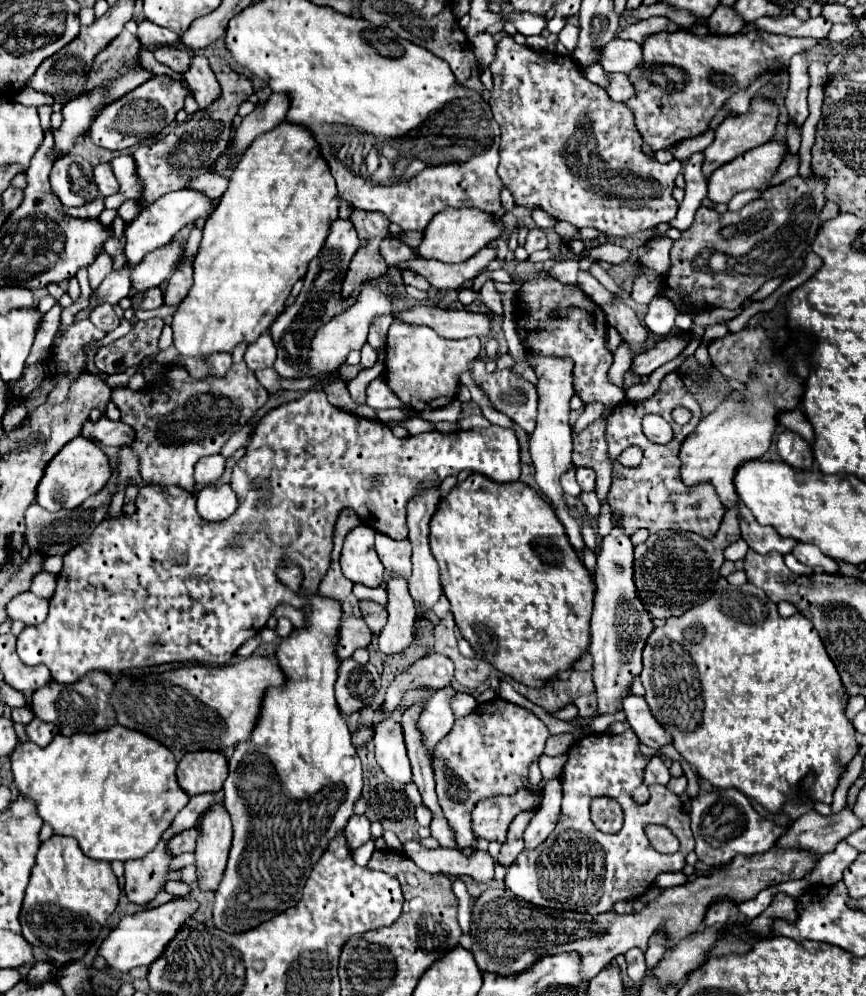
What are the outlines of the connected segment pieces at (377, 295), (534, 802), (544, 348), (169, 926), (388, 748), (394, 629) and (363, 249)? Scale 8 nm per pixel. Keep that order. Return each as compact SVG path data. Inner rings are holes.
M366 284L356 300L356 304L346 310L344 314L338 314L334 316L328 324L320 326L310 342L310 354L308 354L308 368L310 368L310 376L318 376L322 372L334 372L338 370L344 362L346 362L346 356L352 352L352 350L360 350L364 344L366 344L366 336L368 336L368 328L370 328L370 322L374 316L378 314L392 314L392 300L390 296L382 294L376 286L372 284Z
M518 788L514 796L498 796L486 798L476 804L472 812L472 830L478 838L498 840L500 844L506 840L508 826L514 816L524 810L534 810L540 806L540 790L536 788Z
M544 276L524 282L518 292L522 318L518 318L518 336L524 348L538 350L552 356L568 356L574 360L574 388L576 394L588 402L602 402L616 406L626 398L624 390L608 382L612 354L606 348L606 320L602 310L578 286L564 286L558 280ZM544 324L544 326L542 326Z
M180 896L172 898L166 904L156 906L154 910L142 910L132 916L124 916L120 924L108 934L108 938L102 942L98 954L104 956L108 962L108 968L116 972L128 972L134 966L150 966L154 960L158 960L168 944L174 940L174 936L186 926L186 920L198 910L200 902L192 896Z
M390 714L388 718L380 720L374 726L374 750L376 750L376 762L380 770L390 780L396 780L402 784L412 782L410 760L406 756L404 732L398 716Z
M394 578L388 582L388 624L378 636L384 654L402 654L412 642L412 624L416 616L414 600L410 600L408 582Z
M354 210L350 220L356 226L360 248L350 262L350 268L342 282L342 298L350 298L362 284L372 282L388 272L388 264L382 260L380 242L388 236L390 220L376 212Z

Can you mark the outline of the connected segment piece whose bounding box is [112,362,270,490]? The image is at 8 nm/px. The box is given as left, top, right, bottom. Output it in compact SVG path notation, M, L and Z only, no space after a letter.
M168 362L162 366L162 372L154 380L154 384L146 386L144 390L134 392L128 386L112 390L112 402L122 412L120 420L130 424L136 430L136 440L132 442L130 448L132 448L132 452L138 454L140 476L152 484L160 484L160 486L178 484L186 490L192 490L192 486L194 486L194 476L192 476L194 464L202 456L218 454L222 444L230 438L230 434L236 432L238 428L242 428L256 414L256 410L266 404L268 396L270 396L268 390L256 380L254 372L244 362L232 364L232 368L222 378L208 376L206 380L196 380L190 376L190 372L182 364Z

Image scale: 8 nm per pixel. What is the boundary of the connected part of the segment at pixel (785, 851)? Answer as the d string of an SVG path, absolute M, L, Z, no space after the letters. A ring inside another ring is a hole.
M772 848L762 856L754 856L754 860L746 860L746 856L736 856L726 868L712 872L710 876L698 876L694 882L684 886L674 886L662 890L658 898L648 902L640 912L616 914L604 912L598 916L578 914L570 910L552 910L538 908L530 902L514 896L508 888L486 890L472 908L472 954L480 972L494 972L500 976L522 974L532 968L542 956L552 956L560 952L578 952L582 966L582 980L594 978L600 970L610 966L610 962L618 954L626 954L630 948L640 948L646 952L648 940L652 934L662 932L668 940L680 940L688 934L694 934L706 910L720 900L730 900L734 904L742 904L746 900L756 898L756 894L772 884L790 880L800 880L808 872L814 870L818 856L798 850L798 848Z

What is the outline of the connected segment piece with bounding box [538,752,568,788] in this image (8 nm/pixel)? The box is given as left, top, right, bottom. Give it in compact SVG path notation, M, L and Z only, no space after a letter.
M564 752L564 754L560 754L560 756L540 756L540 760L538 760L538 766L540 766L540 770L542 770L542 782L540 782L540 788L544 788L544 784L546 784L546 780L548 778L554 778L554 776L560 776L560 772L562 772L562 766L566 764L566 758L568 758L568 752Z

